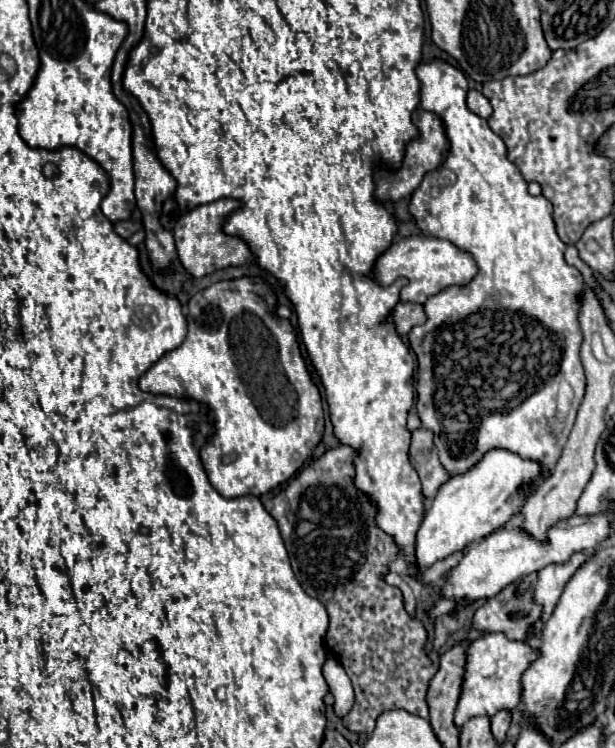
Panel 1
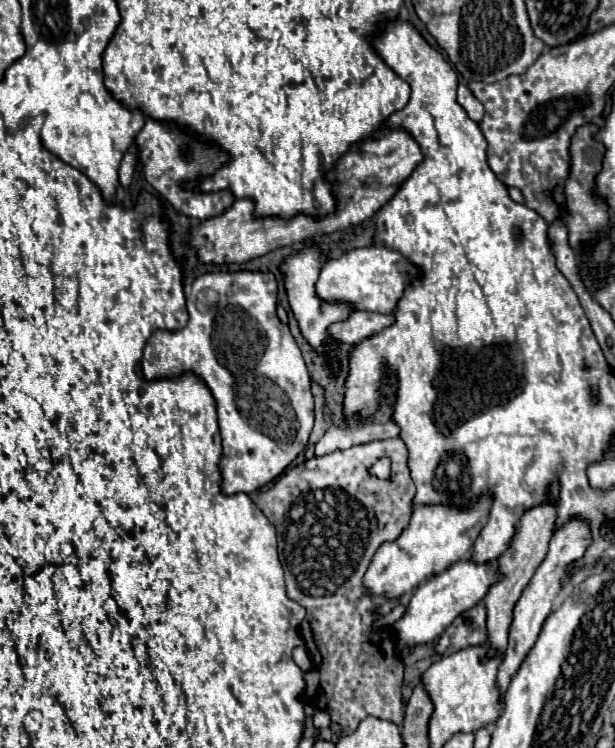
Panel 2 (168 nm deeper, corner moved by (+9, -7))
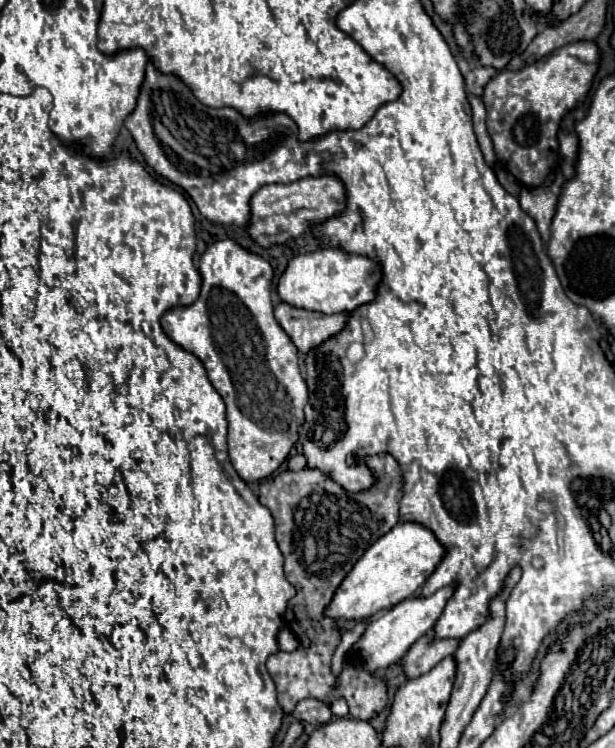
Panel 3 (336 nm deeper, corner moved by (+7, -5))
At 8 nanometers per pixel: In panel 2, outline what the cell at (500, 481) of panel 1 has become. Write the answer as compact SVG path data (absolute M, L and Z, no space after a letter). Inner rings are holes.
M480 496L476 504L468 508L448 508L448 504L418 504L414 506L408 528L392 544L384 542L374 554L370 568L366 570L364 584L370 594L384 592L388 598L400 598L432 574L442 572L456 560L468 558L472 544L488 520L492 496Z

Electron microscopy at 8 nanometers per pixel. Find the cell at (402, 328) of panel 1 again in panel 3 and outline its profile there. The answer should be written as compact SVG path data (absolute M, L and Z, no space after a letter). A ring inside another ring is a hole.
M276 300L274 318L282 326L282 330L290 336L294 346L302 354L306 354L310 348L314 348L320 342L324 342L326 338L338 334L346 324L348 314L340 312L340 314L328 316L328 314L318 314L318 312L294 308L286 302Z

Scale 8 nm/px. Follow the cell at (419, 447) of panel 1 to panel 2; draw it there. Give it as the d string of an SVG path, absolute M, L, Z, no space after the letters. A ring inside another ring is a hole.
M400 438L394 440L374 440L368 444L358 444L348 450L338 450L326 456L314 456L304 464L290 468L284 476L274 480L274 484L260 492L258 508L274 524L278 532L278 554L286 574L286 594L306 608L306 628L300 628L300 636L312 660L312 670L306 672L306 694L302 696L306 704L330 712L332 722L340 724L348 732L354 732L366 716L376 716L402 724L404 720L404 664L398 656L396 642L392 638L392 650L386 652L382 642L372 640L376 634L388 634L388 628L374 630L374 622L380 620L374 596L364 588L364 572L372 562L372 556L384 542L400 538L400 532L410 522L412 500L416 486L412 484L408 468L408 450ZM390 456L392 478L378 480L368 474L370 464L380 458Z

